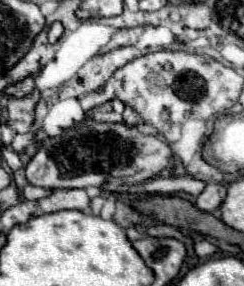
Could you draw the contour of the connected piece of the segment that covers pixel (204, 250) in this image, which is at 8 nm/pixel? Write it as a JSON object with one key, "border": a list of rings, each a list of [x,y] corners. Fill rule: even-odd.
{"border":[[[206,239],[198,241],[194,244],[194,251],[199,258],[209,258],[217,249],[218,248],[215,245],[211,244]]]}

